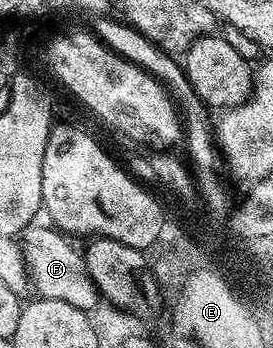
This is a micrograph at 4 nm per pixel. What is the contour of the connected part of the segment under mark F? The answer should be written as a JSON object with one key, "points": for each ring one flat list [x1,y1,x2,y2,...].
{"points":[[55,227,24,229,19,241,24,260,28,263,30,284,35,295,45,300,66,302,70,306,78,306,78,310,91,313,96,303,101,303,100,291,94,286,90,274,86,270,83,251,71,244,69,237]]}

